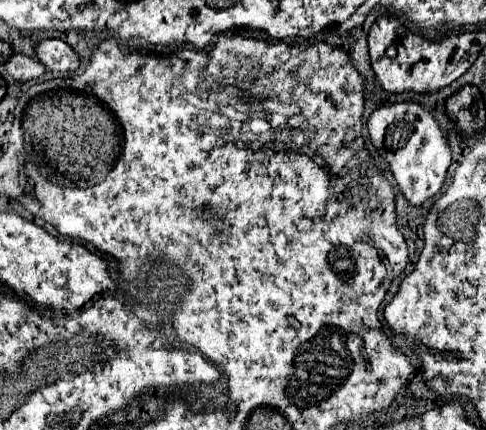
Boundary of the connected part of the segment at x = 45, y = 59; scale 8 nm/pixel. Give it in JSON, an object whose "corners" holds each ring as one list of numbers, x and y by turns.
{"corners":[[59,38,41,40,39,46,35,46,35,58,47,70,57,70,57,72,71,72,79,66,79,58,75,50]]}

